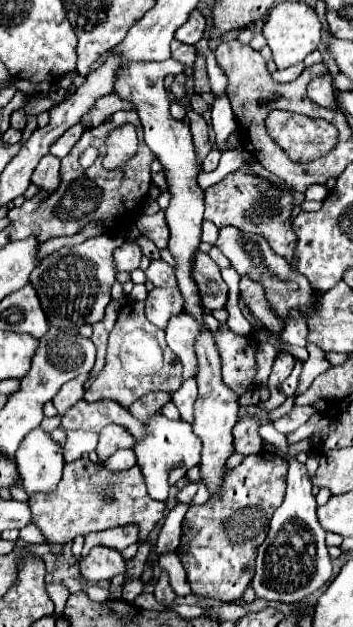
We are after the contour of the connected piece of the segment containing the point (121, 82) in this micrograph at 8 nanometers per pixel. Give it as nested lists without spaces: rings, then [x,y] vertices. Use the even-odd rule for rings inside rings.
[[[173,58],[163,60],[163,62],[127,62],[115,72],[115,84],[113,84],[113,94],[117,94],[121,100],[131,102],[139,114],[143,134],[145,134],[145,144],[151,148],[151,152],[157,156],[157,160],[163,164],[167,170],[169,178],[169,192],[171,192],[171,202],[169,208],[165,210],[167,214],[167,224],[171,230],[169,238],[169,252],[177,260],[177,282],[181,288],[181,294],[185,298],[185,312],[193,314],[201,322],[201,298],[197,294],[197,286],[191,278],[191,264],[193,264],[193,252],[199,248],[199,236],[201,236],[201,222],[203,222],[203,190],[197,186],[197,174],[199,174],[199,164],[195,162],[195,148],[191,140],[189,126],[185,122],[175,120],[169,114],[171,100],[165,94],[163,80],[167,74],[177,74],[179,70],[185,70],[185,66]]]

